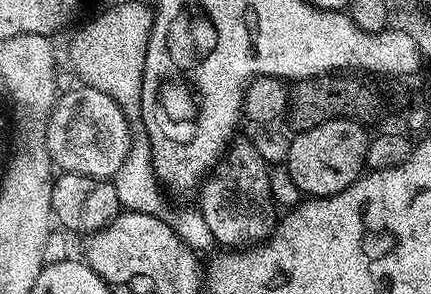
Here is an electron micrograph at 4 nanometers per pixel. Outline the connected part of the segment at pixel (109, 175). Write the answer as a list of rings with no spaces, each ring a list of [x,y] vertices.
[[[83,84],[77,87],[65,94],[63,91],[52,110],[48,120],[48,151],[61,171],[112,180],[134,149],[125,107],[98,88]]]

